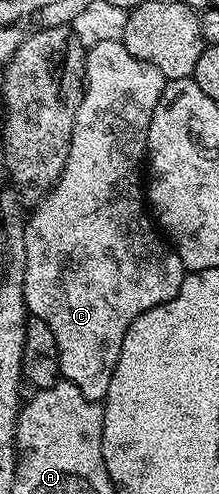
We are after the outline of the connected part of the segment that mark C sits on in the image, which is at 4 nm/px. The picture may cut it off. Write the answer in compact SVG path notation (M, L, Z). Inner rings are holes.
M102 40L99 44L88 47L85 51L85 95L79 104L79 112L75 112L75 128L71 132L71 148L67 152L67 164L63 168L63 172L59 176L57 183L49 189L49 193L32 207L33 215L28 215L25 223L25 251L27 252L27 264L25 265L25 302L29 305L29 313L34 318L43 320L47 324L47 328L51 328L51 333L55 335L55 344L59 344L59 364L61 365L61 377L66 382L75 384L75 388L79 388L79 392L83 392L83 396L87 396L87 400L92 402L104 403L107 396L107 388L111 388L111 376L115 372L115 364L119 360L119 352L123 348L123 336L127 336L127 328L131 328L131 324L143 312L147 312L151 308L155 308L164 302L170 302L174 296L179 292L179 288L183 284L185 275L187 273L185 265L179 260L179 256L174 252L173 247L169 245L168 241L159 233L158 227L155 225L154 219L151 217L150 211L147 209L147 194L143 189L143 174L137 169L142 169L143 163L147 158L147 151L145 145L147 144L147 132L151 124L151 116L155 112L155 104L159 104L159 96L165 87L166 78L163 72L159 72L159 68L155 68L155 64L147 64L147 60L139 60L135 56L131 56L131 52L127 52L125 43L122 41L116 42L115 40Z

